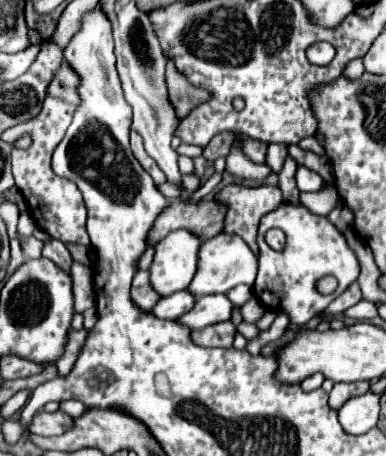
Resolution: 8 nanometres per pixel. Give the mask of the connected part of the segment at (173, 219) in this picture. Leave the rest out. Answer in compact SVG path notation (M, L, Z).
M201 200L201 202L173 202L149 230L149 246L155 246L161 238L169 232L185 228L197 234L201 240L213 238L223 230L225 208L221 208L215 200Z

